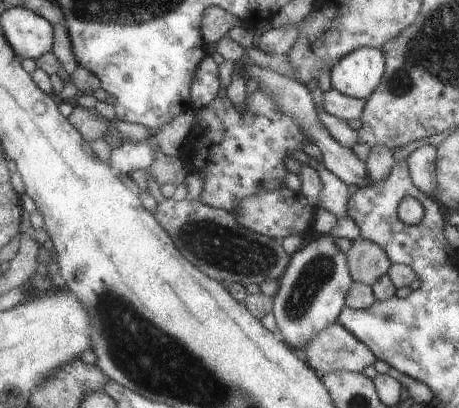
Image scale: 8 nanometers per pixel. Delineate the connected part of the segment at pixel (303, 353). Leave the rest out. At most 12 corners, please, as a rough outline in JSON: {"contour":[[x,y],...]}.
{"contour":[[336,321],[293,351],[318,376],[377,360]]}

